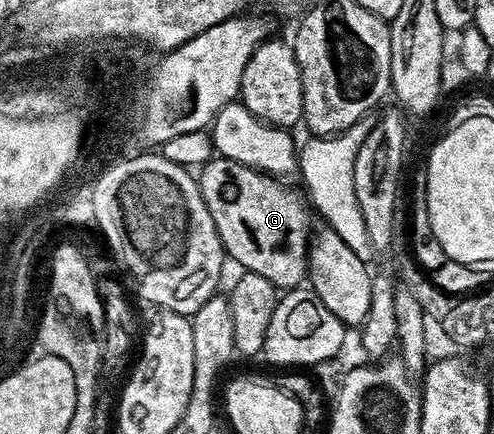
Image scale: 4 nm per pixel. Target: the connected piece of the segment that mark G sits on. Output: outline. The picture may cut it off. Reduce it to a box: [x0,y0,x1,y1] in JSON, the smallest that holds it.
[198,157,314,289]

